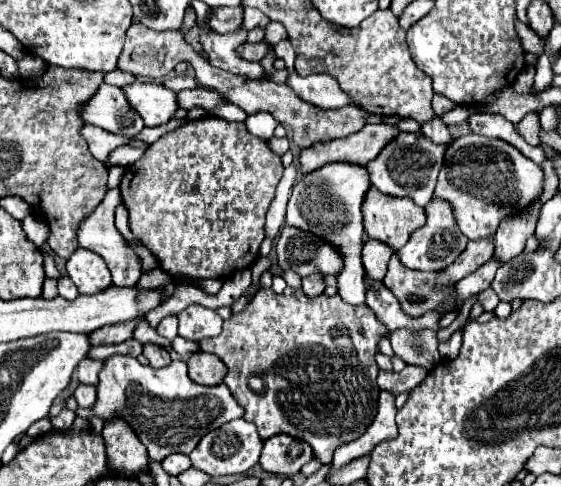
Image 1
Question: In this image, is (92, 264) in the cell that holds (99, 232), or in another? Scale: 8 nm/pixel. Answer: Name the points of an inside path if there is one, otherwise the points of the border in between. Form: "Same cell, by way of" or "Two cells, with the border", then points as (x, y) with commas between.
Two cells, with the border (79, 246), (86, 248), (89, 252), (98, 253), (102, 257), (106, 262), (107, 268), (110, 270), (112, 284)

